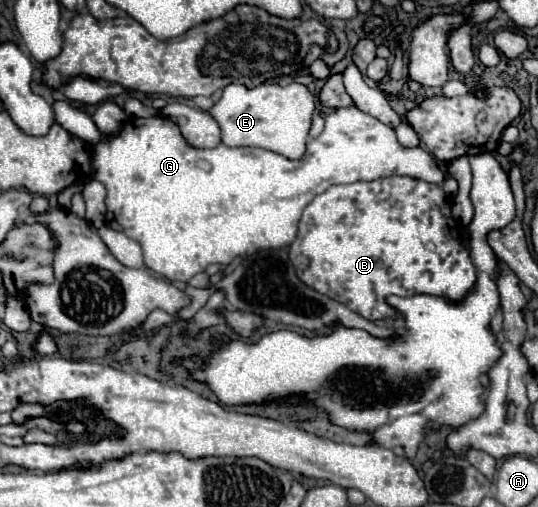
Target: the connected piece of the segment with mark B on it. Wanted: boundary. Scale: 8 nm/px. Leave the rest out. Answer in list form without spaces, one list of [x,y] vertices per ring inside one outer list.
[[[388,176],[372,182],[330,186],[326,192],[318,194],[304,208],[298,236],[290,246],[290,260],[304,284],[354,308],[354,312],[368,320],[394,316],[394,312],[386,308],[388,294],[434,294],[446,300],[460,300],[476,280],[474,264],[460,240],[460,226],[450,214],[450,202],[444,190],[438,184],[410,176]]]

